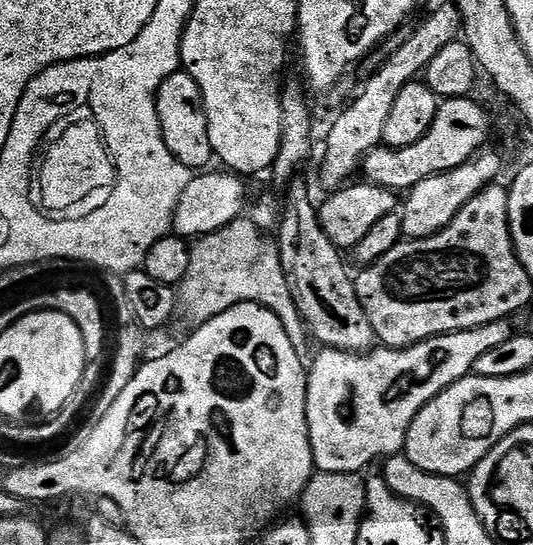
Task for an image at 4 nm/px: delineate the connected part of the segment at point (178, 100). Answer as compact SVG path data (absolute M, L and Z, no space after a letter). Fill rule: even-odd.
M172 72L163 82L163 86L159 86L157 113L159 126L163 130L163 142L167 142L167 150L171 150L171 154L175 154L175 158L183 162L183 166L190 170L205 170L212 165L209 163L214 163L203 94L199 90L199 82L195 82L195 78L191 78L189 72Z

